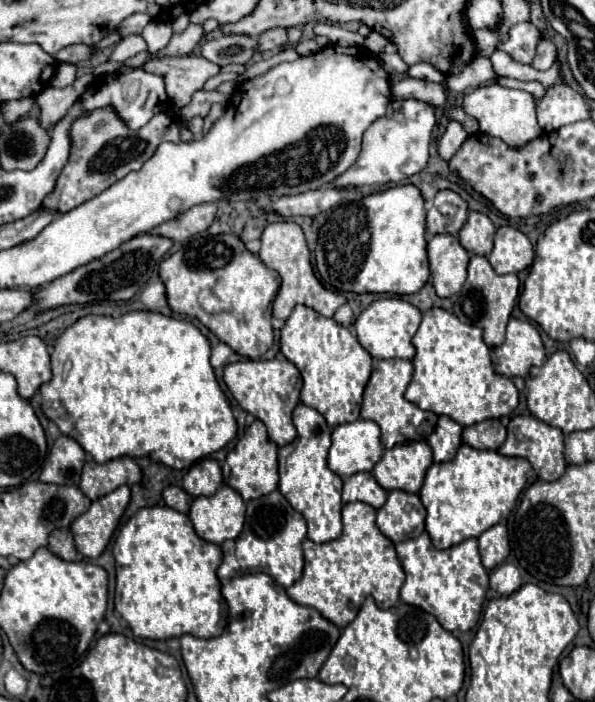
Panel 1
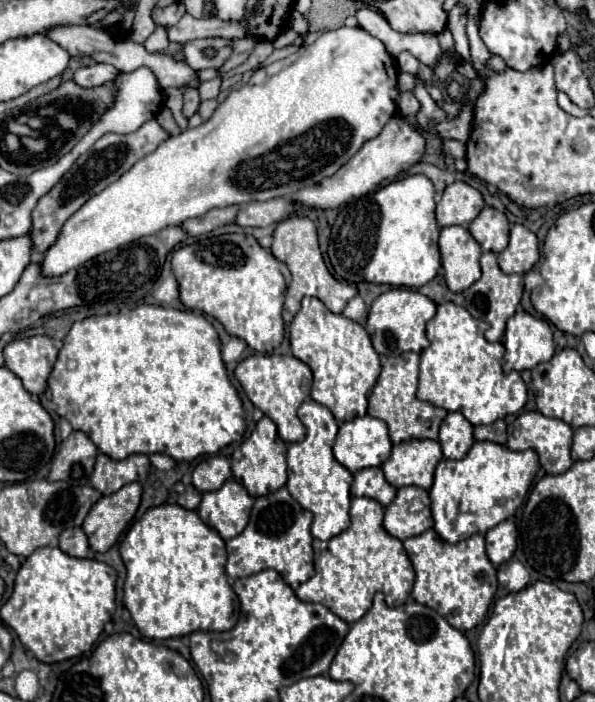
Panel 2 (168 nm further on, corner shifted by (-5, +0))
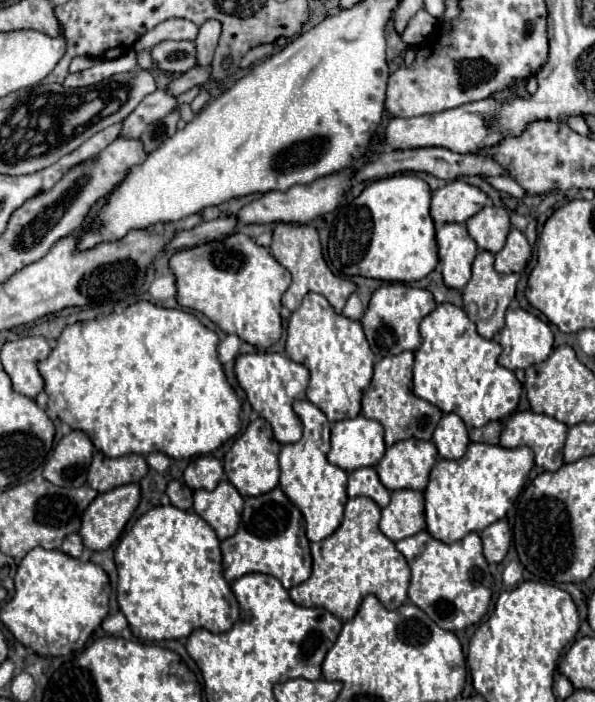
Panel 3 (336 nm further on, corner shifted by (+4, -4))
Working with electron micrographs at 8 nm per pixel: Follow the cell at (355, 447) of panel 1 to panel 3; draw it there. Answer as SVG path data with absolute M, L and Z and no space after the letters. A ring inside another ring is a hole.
M363 414L357 418L345 418L331 428L331 450L327 460L347 472L375 466L385 452L383 428L377 420L369 420Z

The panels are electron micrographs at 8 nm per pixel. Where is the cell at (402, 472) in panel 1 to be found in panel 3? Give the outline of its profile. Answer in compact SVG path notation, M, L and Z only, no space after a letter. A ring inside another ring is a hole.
M409 438L385 450L385 456L375 466L379 480L389 490L425 490L429 472L437 460L433 442Z

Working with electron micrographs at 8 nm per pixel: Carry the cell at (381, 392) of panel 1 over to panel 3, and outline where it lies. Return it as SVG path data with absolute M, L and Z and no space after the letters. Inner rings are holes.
M401 352L397 356L387 356L375 364L373 380L363 394L361 400L361 414L365 418L377 420L385 428L385 444L393 446L399 440L417 438L417 440L431 440L433 428L441 420L443 412L429 404L427 400L421 400L411 390L413 380L413 352Z

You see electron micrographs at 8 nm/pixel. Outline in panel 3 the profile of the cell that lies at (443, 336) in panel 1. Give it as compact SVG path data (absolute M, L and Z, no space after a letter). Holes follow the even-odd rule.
M439 304L421 320L423 344L415 350L413 394L437 406L441 412L455 412L469 428L481 428L491 420L515 412L521 384L515 374L497 364L501 346L477 334L467 314L453 304Z

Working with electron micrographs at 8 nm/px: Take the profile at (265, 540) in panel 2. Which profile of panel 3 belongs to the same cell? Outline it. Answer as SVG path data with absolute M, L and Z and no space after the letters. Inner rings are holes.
M275 488L257 498L245 498L245 510L241 514L241 526L235 536L221 542L223 552L223 576L233 582L245 574L261 572L281 580L289 590L311 576L311 550L305 536L303 514L287 500L281 488Z

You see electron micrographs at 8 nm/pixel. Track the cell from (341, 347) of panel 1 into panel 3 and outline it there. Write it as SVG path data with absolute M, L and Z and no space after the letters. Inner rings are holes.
M307 294L289 318L285 350L293 362L301 362L309 374L307 400L325 412L329 422L355 418L361 410L361 396L373 376L373 352L365 340L359 322L335 314L321 294Z

